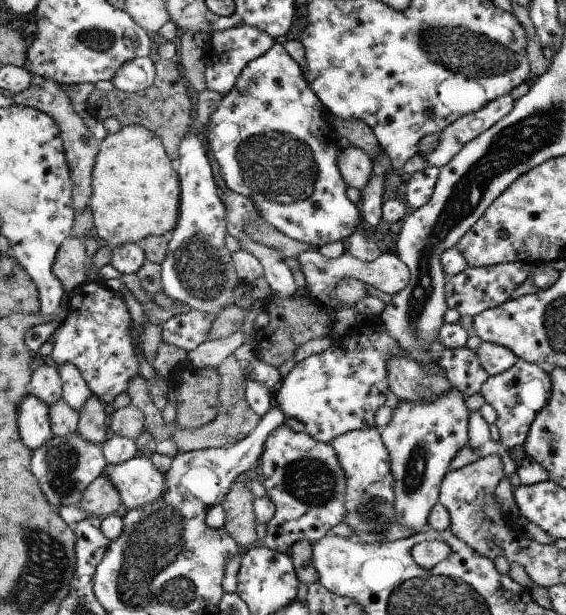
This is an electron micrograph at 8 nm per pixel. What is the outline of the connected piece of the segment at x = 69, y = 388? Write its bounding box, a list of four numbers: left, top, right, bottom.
[56,362,93,412]

